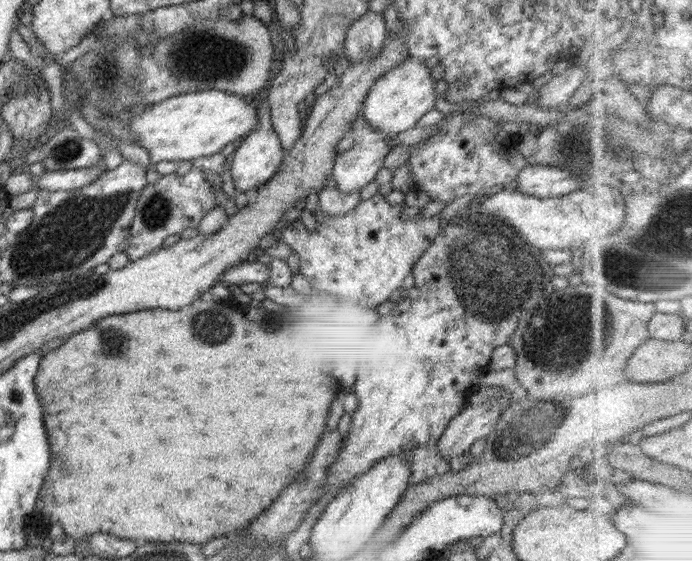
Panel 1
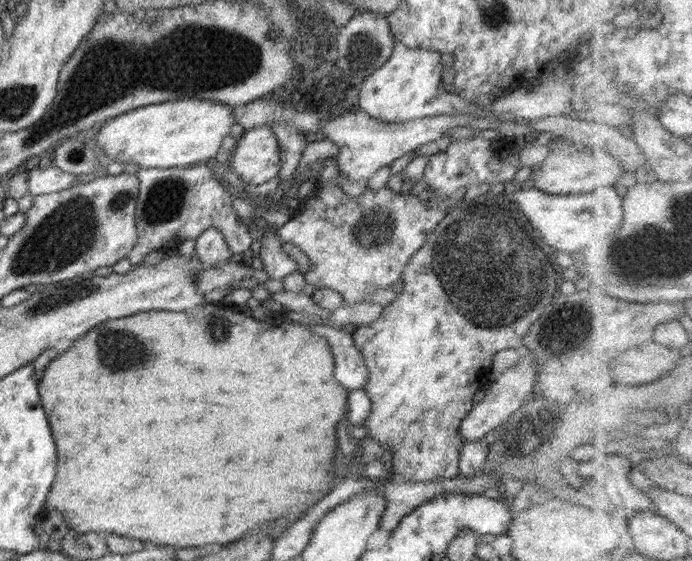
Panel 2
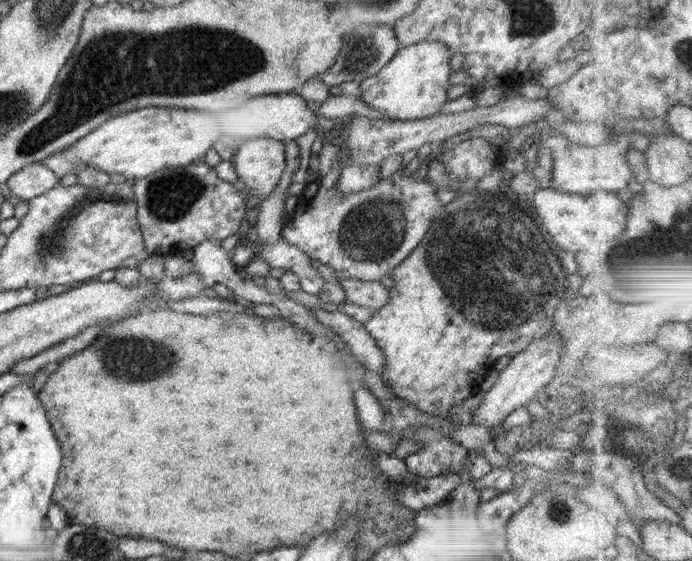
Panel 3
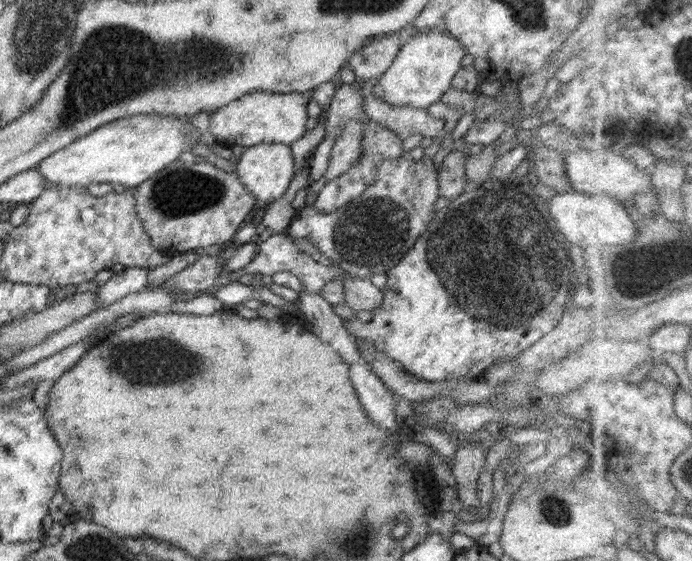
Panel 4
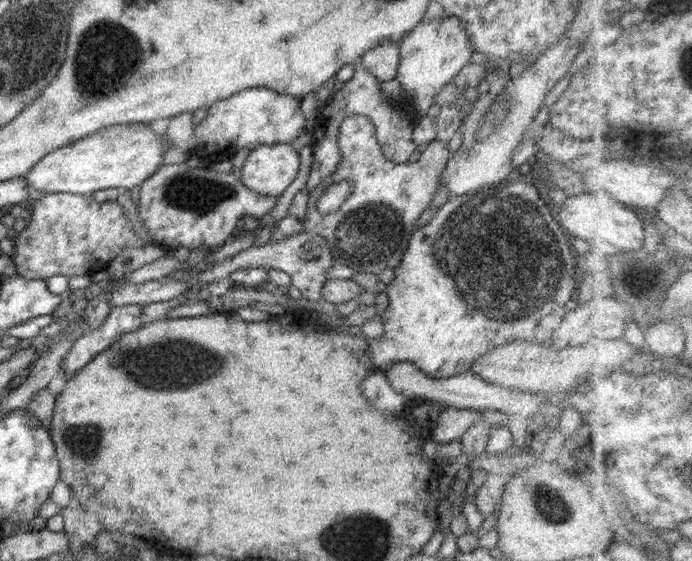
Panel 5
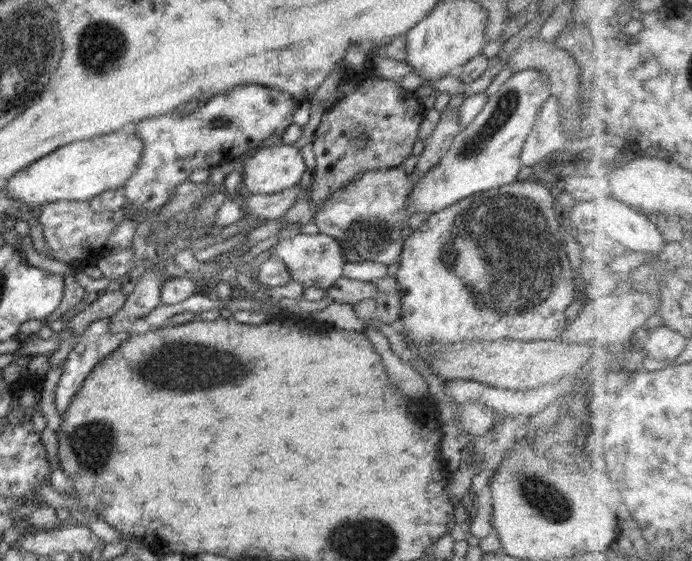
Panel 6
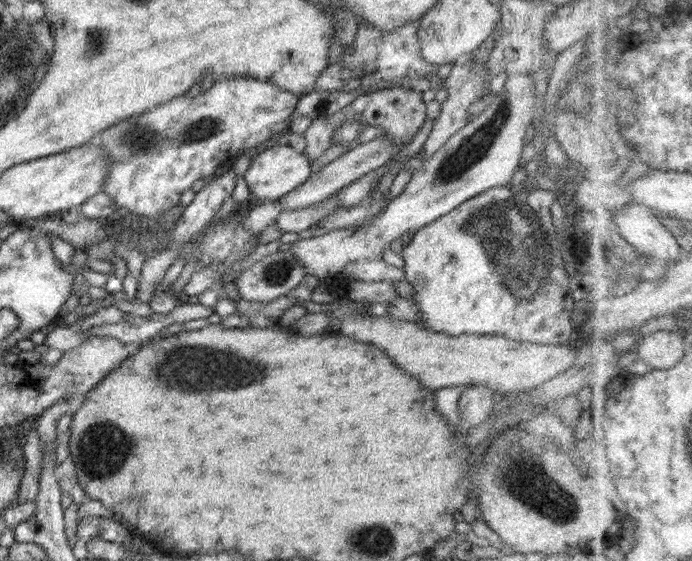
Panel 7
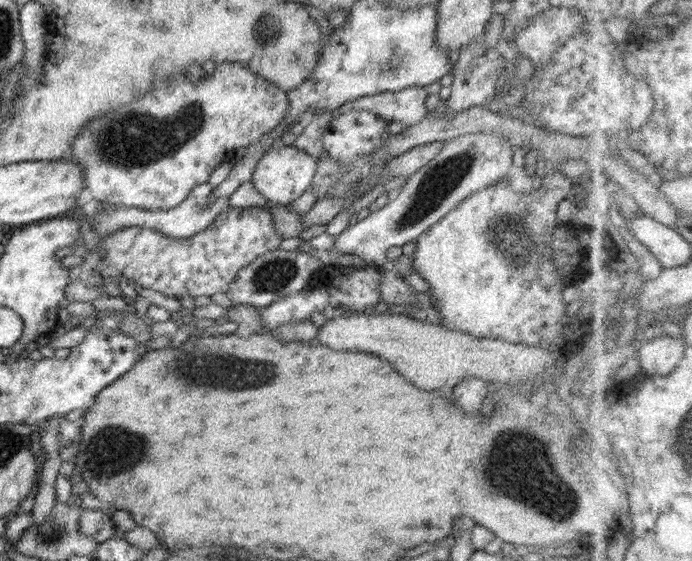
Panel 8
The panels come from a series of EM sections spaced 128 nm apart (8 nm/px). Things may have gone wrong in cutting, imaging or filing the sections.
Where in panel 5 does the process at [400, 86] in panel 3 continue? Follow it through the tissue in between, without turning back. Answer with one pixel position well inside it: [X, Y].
[430, 57]

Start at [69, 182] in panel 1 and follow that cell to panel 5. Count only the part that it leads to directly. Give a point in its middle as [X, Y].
[14, 192]

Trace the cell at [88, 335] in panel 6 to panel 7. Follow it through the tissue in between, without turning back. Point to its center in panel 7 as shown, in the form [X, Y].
[46, 528]

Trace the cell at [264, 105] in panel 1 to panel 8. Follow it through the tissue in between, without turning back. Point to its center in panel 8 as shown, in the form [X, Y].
[285, 173]

